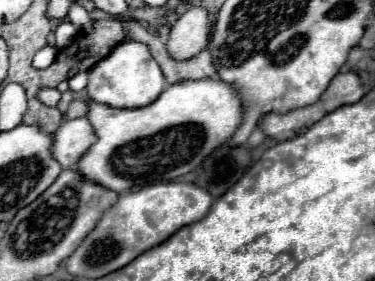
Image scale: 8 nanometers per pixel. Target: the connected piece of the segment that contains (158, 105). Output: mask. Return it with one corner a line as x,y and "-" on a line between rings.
220,78
180,80
178,84
166,86
166,90
152,104
146,104
142,108
112,108
92,102
88,120
98,134
98,142
80,158
74,170
78,170
86,180
92,180
116,192
126,192
132,186
156,184
160,180
174,180
198,168
202,160
210,156
210,152
226,144
242,124
242,116
244,108
240,92

